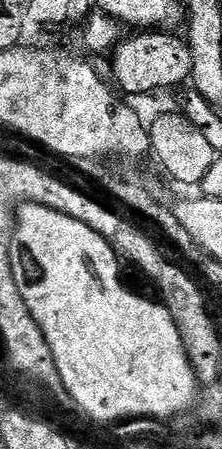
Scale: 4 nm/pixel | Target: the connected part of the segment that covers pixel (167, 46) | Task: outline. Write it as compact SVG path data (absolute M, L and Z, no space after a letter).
M142 31L134 36L138 37L127 36L119 41L112 53L114 77L123 94L154 93L157 89L170 89L173 85L182 87L190 81L192 57L189 44L181 36L170 31Z

